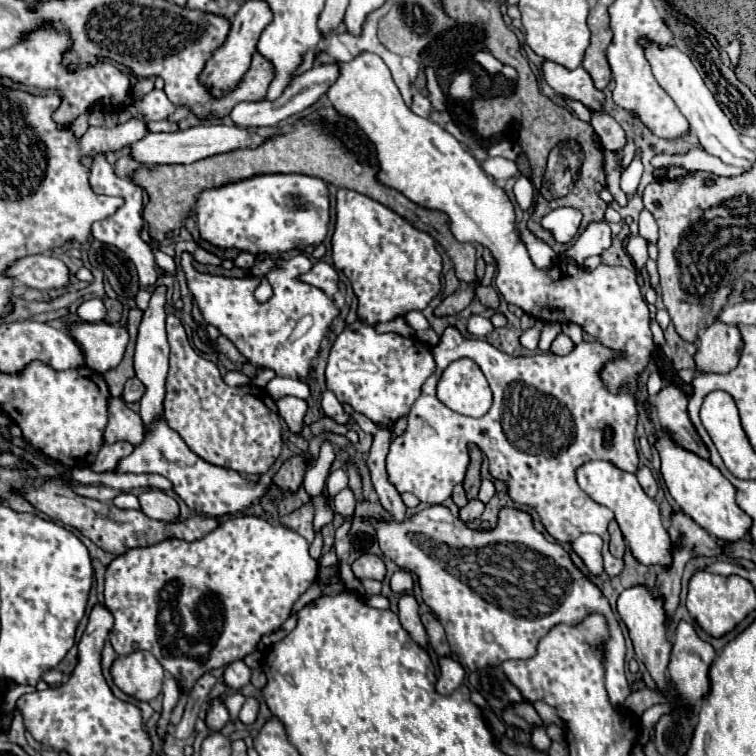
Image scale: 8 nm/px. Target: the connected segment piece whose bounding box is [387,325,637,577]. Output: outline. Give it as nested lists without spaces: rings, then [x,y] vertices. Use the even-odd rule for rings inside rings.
[[[449,325],[439,343],[433,345],[433,357],[437,363],[435,373],[423,383],[421,387],[421,395],[417,397],[415,405],[409,411],[409,425],[405,429],[403,435],[395,437],[391,441],[391,451],[387,455],[387,473],[391,483],[397,487],[399,493],[409,491],[415,493],[419,497],[421,503],[429,503],[429,505],[437,505],[443,503],[447,497],[451,497],[451,491],[457,483],[463,481],[465,471],[467,471],[467,463],[469,463],[469,455],[467,455],[467,445],[475,443],[481,447],[481,451],[485,451],[487,459],[489,459],[489,473],[491,477],[503,481],[509,489],[509,497],[519,503],[519,505],[527,505],[533,507],[539,517],[543,527],[547,529],[547,533],[557,539],[557,541],[573,541],[577,539],[581,533],[597,533],[603,537],[603,565],[605,565],[605,573],[609,577],[617,577],[623,567],[625,561],[617,559],[609,553],[609,541],[607,541],[607,525],[613,519],[613,513],[603,507],[597,505],[593,499],[589,499],[581,487],[577,485],[575,479],[575,469],[579,469],[583,463],[591,461],[591,459],[607,459],[613,463],[627,463],[627,467],[637,467],[637,451],[633,445],[635,439],[635,425],[637,425],[637,405],[635,405],[635,397],[629,393],[619,393],[619,395],[611,395],[599,381],[597,371],[599,367],[611,359],[613,351],[599,345],[599,343],[579,343],[573,347],[573,351],[569,355],[555,355],[555,353],[543,353],[543,355],[529,355],[529,357],[509,357],[507,353],[495,349],[493,345],[489,345],[483,339],[465,339],[457,327]],[[461,357],[471,357],[481,371],[485,373],[491,389],[493,389],[493,405],[491,409],[479,417],[465,417],[459,415],[455,411],[451,411],[449,407],[445,407],[443,403],[439,403],[439,399],[435,397],[435,385],[439,375],[443,373],[443,369]],[[605,429],[611,429],[611,447],[607,447],[603,443],[605,439]]]

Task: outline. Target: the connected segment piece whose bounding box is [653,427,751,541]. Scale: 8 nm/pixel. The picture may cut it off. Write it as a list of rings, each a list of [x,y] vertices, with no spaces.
[[[655,427],[655,449],[661,457],[661,475],[665,479],[665,485],[671,493],[671,497],[677,501],[677,505],[701,527],[705,527],[711,535],[715,535],[721,541],[735,541],[745,535],[745,531],[751,525],[749,515],[735,503],[735,487],[729,479],[709,461],[693,451],[681,447],[669,431]]]

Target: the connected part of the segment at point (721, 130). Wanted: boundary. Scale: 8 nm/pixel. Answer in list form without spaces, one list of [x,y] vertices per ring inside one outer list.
[[[641,37],[639,45],[645,51],[645,57],[647,57],[647,61],[649,61],[651,69],[653,69],[653,75],[655,75],[657,83],[669,93],[669,97],[675,101],[679,111],[687,117],[691,129],[699,137],[701,147],[707,153],[719,157],[727,165],[735,165],[735,167],[741,167],[741,169],[751,167],[751,163],[755,161],[755,153],[741,145],[741,141],[737,137],[737,131],[733,129],[731,121],[725,117],[725,113],[717,105],[715,97],[707,89],[705,81],[701,79],[699,71],[691,63],[691,59],[685,53],[681,53],[675,45],[659,45],[659,43],[655,43],[655,41],[647,39],[647,37]]]

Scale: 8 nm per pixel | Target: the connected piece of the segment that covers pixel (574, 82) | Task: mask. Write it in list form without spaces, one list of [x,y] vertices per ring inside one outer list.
[[[545,59],[541,69],[545,81],[553,87],[553,91],[581,101],[587,109],[601,109],[605,95],[603,91],[595,89],[589,73],[581,65],[575,69],[567,69],[559,63]]]

